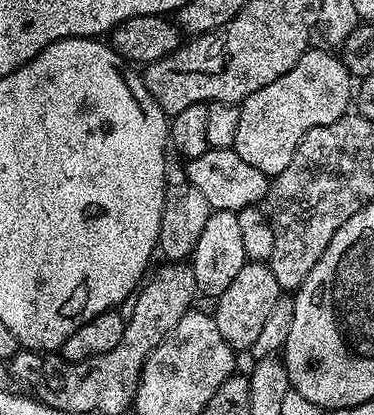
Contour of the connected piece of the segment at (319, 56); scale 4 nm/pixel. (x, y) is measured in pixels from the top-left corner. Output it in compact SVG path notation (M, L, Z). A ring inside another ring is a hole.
M306 50L280 80L272 80L272 84L260 88L260 92L252 92L252 96L238 106L240 125L236 127L232 148L246 163L252 164L252 168L260 168L260 172L268 176L284 172L292 156L296 156L300 140L304 140L310 129L332 124L351 109L352 76L341 57L326 50Z

